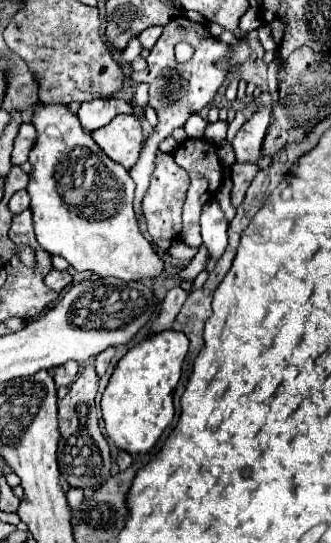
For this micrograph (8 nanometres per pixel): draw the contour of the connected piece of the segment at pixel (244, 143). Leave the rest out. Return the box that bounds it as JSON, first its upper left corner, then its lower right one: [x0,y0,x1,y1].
[232,107,272,169]

